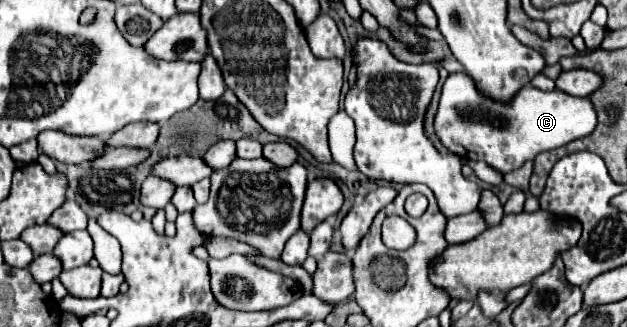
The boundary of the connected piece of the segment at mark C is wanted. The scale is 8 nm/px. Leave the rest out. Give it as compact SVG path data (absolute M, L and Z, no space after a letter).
M450 73L442 87L434 127L440 141L452 153L470 161L486 161L500 173L508 173L542 151L562 147L592 133L596 127L596 111L586 97L580 99L560 89L540 91L536 87L520 89L508 105L500 105L482 97L464 73Z

